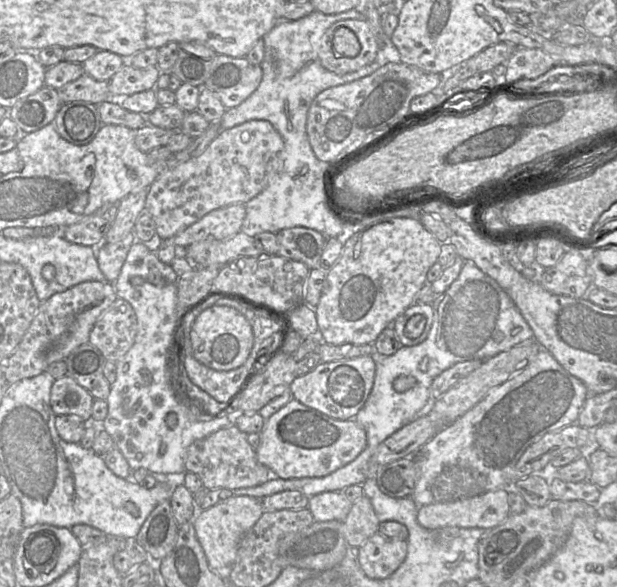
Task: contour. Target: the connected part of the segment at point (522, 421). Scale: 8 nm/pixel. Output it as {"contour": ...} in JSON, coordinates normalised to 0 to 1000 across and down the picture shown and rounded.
{"contour":[[[875,591],[869,608],[856,622],[853,622],[848,629],[827,642],[820,651],[794,666],[767,695],[757,700],[739,717],[712,733],[673,777],[668,777],[676,782],[676,787],[679,790],[679,816],[674,823],[666,847],[677,862],[689,862],[700,857],[723,855],[770,845],[815,830],[823,830],[827,833],[827,828],[835,819],[835,794],[853,765],[877,744],[880,744],[883,739],[934,721],[937,705],[955,673],[956,671],[951,659],[942,647],[925,639],[887,596]]]}

